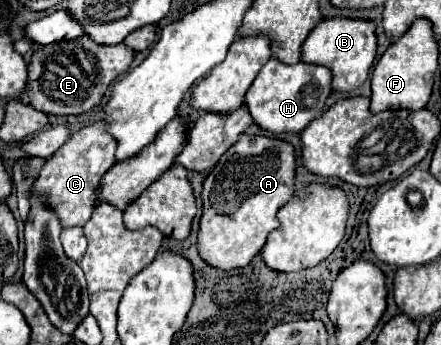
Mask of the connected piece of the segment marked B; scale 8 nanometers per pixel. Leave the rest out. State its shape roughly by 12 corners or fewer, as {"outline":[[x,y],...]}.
{"outline":[[322,19],[302,61],[326,65],[334,91],[360,87],[376,57],[376,25]]}

